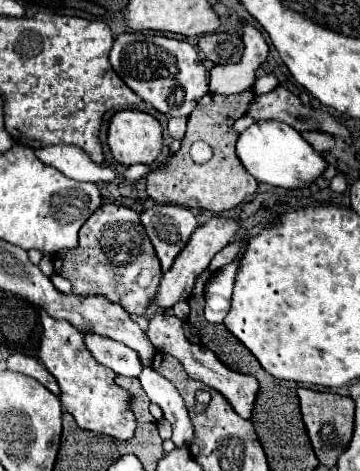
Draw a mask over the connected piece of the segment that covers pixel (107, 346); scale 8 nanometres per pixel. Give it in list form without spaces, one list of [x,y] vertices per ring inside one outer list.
[[[83,333],[83,339],[85,339],[89,353],[97,359],[97,363],[111,369],[115,375],[137,377],[139,371],[143,371],[139,357],[127,345],[107,339],[105,335],[85,335]]]

